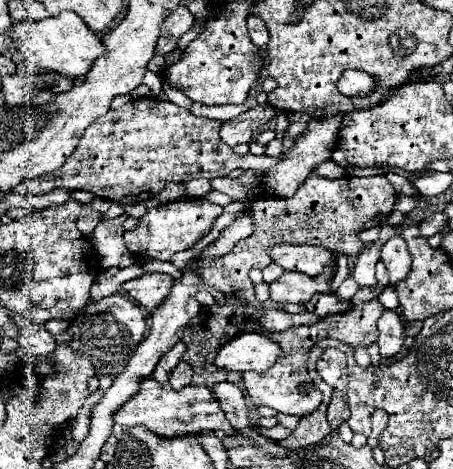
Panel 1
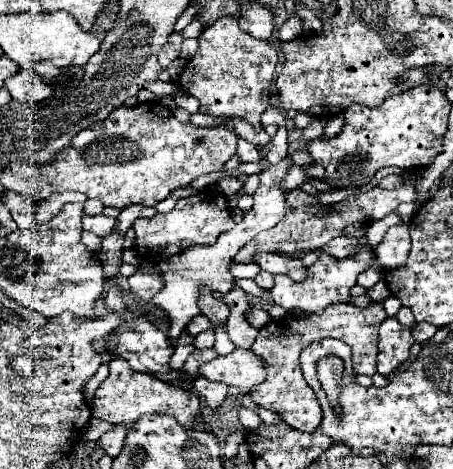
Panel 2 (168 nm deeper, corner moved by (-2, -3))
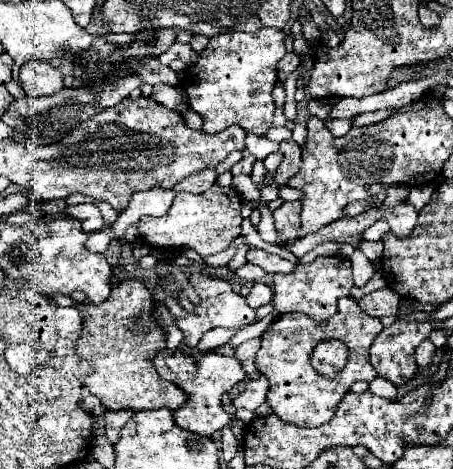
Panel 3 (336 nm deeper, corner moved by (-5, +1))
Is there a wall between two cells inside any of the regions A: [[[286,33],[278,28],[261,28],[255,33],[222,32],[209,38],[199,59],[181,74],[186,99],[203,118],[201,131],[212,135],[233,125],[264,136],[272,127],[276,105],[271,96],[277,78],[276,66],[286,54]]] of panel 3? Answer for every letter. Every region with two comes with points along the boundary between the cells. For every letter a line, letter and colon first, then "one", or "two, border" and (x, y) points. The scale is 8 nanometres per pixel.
A: one

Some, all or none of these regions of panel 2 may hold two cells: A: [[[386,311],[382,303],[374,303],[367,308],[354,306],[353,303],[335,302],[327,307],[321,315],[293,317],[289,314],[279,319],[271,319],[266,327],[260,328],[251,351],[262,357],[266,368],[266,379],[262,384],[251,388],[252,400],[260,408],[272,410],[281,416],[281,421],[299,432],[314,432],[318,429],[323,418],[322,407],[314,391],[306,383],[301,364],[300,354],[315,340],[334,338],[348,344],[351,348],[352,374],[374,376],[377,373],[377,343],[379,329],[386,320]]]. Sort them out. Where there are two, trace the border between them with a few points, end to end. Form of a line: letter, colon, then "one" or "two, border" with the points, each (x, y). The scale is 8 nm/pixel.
A: one

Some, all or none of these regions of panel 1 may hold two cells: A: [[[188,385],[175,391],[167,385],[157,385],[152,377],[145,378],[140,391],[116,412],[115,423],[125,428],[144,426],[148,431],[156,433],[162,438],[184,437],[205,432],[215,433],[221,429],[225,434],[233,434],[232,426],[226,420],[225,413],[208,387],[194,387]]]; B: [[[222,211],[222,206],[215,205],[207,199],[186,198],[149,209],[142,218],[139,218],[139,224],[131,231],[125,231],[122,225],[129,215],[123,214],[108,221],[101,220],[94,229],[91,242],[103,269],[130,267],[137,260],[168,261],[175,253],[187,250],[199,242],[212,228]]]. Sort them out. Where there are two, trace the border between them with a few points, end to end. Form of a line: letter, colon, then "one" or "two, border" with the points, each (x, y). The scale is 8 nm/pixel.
A: one
B: two, border (125, 231), (122, 235), (124, 244), (136, 260)

